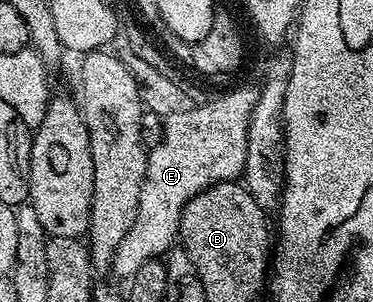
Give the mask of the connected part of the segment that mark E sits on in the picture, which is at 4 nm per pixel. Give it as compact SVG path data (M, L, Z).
M253 86L238 87L220 96L215 103L199 102L183 112L165 116L162 140L149 148L146 157L146 176L140 189L136 221L132 221L132 229L124 233L124 241L120 241L114 254L112 270L116 278L129 281L140 265L165 256L175 246L182 210L196 193L217 183L243 178L248 157L248 129L257 100L258 92Z

